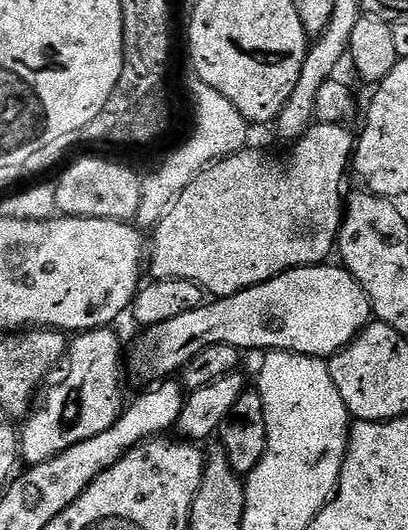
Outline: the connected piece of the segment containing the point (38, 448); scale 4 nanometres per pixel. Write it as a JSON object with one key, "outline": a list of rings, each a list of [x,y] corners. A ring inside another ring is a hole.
{"outline":[[[111,327],[88,329],[70,338],[67,356],[50,374],[47,390],[45,385],[34,398],[33,408],[25,418],[27,426],[21,429],[21,457],[28,466],[45,463],[69,447],[109,431],[123,412],[125,345],[123,349],[115,331]]]}

